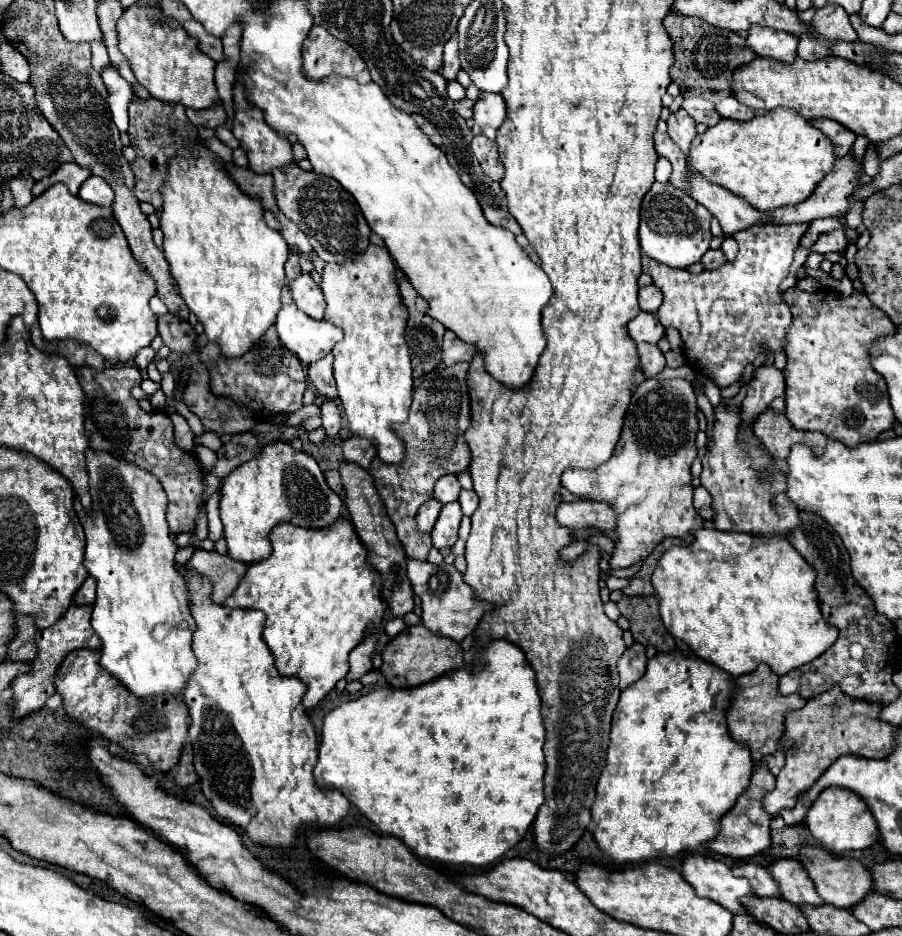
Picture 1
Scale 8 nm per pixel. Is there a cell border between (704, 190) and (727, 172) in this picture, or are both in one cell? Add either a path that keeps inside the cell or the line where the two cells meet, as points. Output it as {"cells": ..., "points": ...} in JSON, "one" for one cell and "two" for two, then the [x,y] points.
{"cells":"two","points":[[688,168],[697,171],[708,181],[729,189],[732,193],[748,201],[758,211],[768,213]]}

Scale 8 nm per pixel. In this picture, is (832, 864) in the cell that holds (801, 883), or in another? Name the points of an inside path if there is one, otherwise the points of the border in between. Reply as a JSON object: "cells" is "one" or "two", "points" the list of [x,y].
{"cells":"two","points":[[799,858],[802,865],[806,868],[808,875],[812,878],[818,895],[822,897],[825,904]]}

